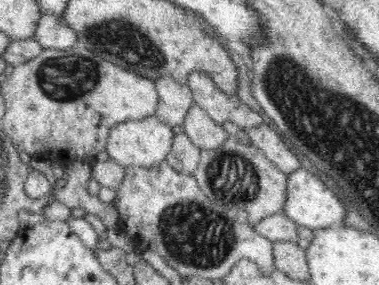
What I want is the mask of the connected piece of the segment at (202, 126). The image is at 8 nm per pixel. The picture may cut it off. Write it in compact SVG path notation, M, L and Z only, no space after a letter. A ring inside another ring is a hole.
M197 104L189 107L182 126L191 142L203 150L216 149L230 136Z

